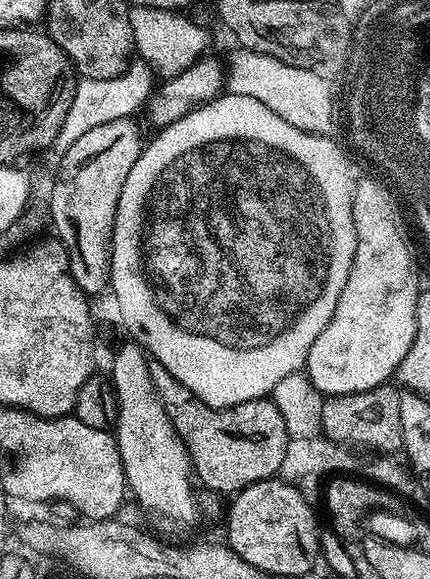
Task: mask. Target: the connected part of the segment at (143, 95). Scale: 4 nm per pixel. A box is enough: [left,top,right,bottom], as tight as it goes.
[54,60,154,155]

